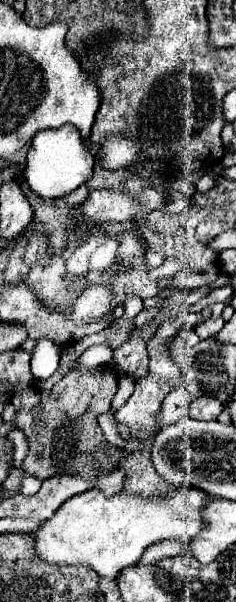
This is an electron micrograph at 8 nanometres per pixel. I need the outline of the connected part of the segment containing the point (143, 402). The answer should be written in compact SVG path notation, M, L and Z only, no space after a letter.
M146 376L136 380L134 394L126 400L126 404L116 412L116 420L134 426L134 428L156 428L160 404L164 396L170 392L170 386L162 384L154 376Z

